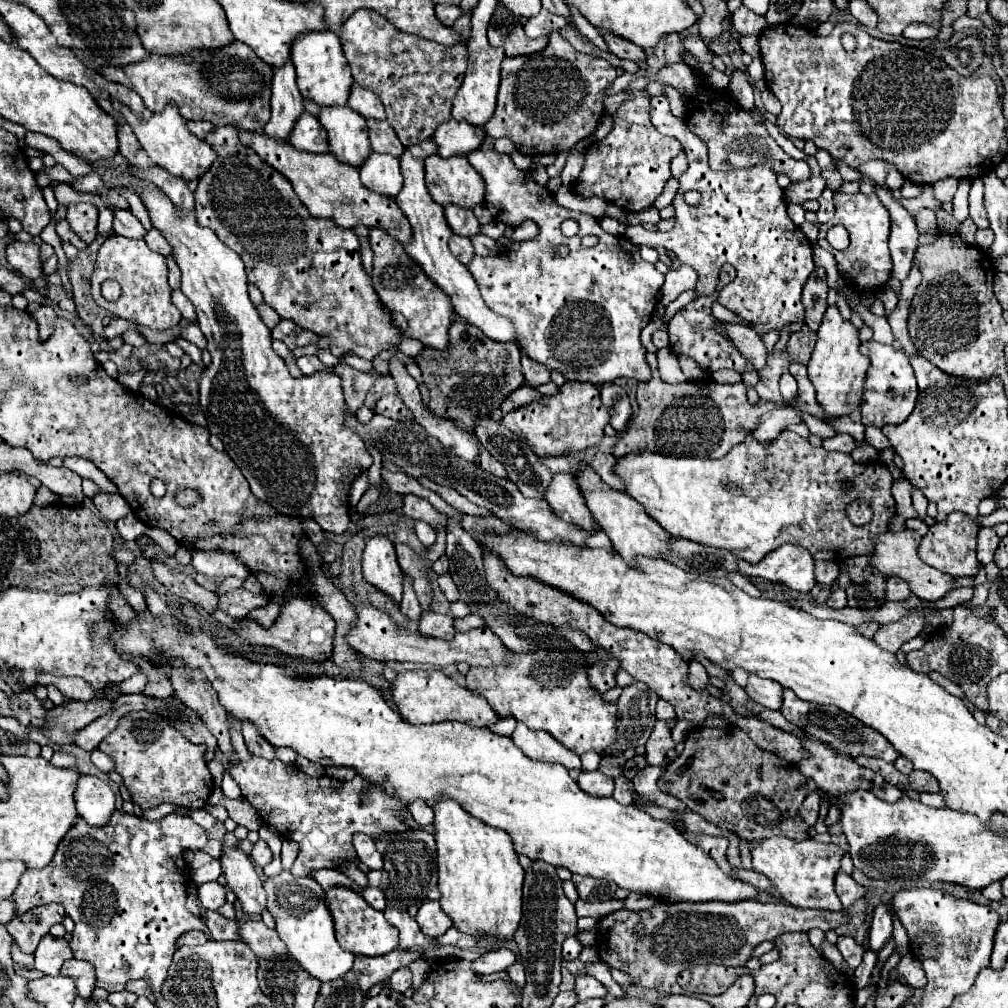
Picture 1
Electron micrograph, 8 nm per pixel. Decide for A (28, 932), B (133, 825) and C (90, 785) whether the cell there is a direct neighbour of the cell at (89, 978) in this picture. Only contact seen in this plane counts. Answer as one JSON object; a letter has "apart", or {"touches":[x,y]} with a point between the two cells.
{"A":"apart","B":{"touches":[90,962]},"C":"apart"}

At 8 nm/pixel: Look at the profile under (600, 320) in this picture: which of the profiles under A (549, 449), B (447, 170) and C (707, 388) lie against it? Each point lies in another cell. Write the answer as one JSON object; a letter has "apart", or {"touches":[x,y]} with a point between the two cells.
{"A":{"touches":[582,381]},"B":{"touches":[478,174]},"C":{"touches":[649,369]}}

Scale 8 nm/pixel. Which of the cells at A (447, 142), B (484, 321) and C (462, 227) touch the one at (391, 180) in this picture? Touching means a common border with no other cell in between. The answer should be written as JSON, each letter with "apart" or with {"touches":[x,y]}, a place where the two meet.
{"A":"apart","B":{"touches":[402,178]},"C":"apart"}

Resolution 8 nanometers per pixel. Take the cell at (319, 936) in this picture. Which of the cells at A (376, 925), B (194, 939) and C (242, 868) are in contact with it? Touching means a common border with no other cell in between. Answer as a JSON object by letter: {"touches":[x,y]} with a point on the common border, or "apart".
{"A":{"touches":[333,925]},"B":"apart","C":{"touches":[266,895]}}

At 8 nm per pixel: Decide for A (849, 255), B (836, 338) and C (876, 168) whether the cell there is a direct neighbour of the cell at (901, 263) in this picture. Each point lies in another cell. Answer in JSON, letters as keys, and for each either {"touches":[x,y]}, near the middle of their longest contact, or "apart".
{"A":{"touches":[889,229]},"B":"apart","C":{"touches":[881,189]}}

